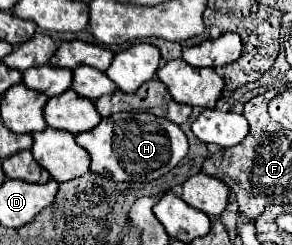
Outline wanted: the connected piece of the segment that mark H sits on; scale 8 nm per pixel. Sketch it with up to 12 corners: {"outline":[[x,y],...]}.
{"outline":[[119,112],[75,136],[91,172],[151,182],[187,154],[183,130]]}

